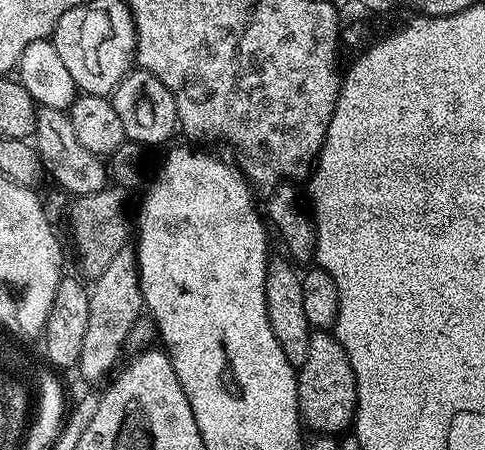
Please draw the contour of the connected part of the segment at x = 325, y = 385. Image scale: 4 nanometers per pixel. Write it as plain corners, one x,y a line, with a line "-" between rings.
327,330
312,331
309,338
309,358
305,358
305,366
297,369
299,378
299,414
304,425
307,424
319,434
343,434
352,427
357,406
357,382
353,374
353,366
349,362
349,354
341,346
335,335

